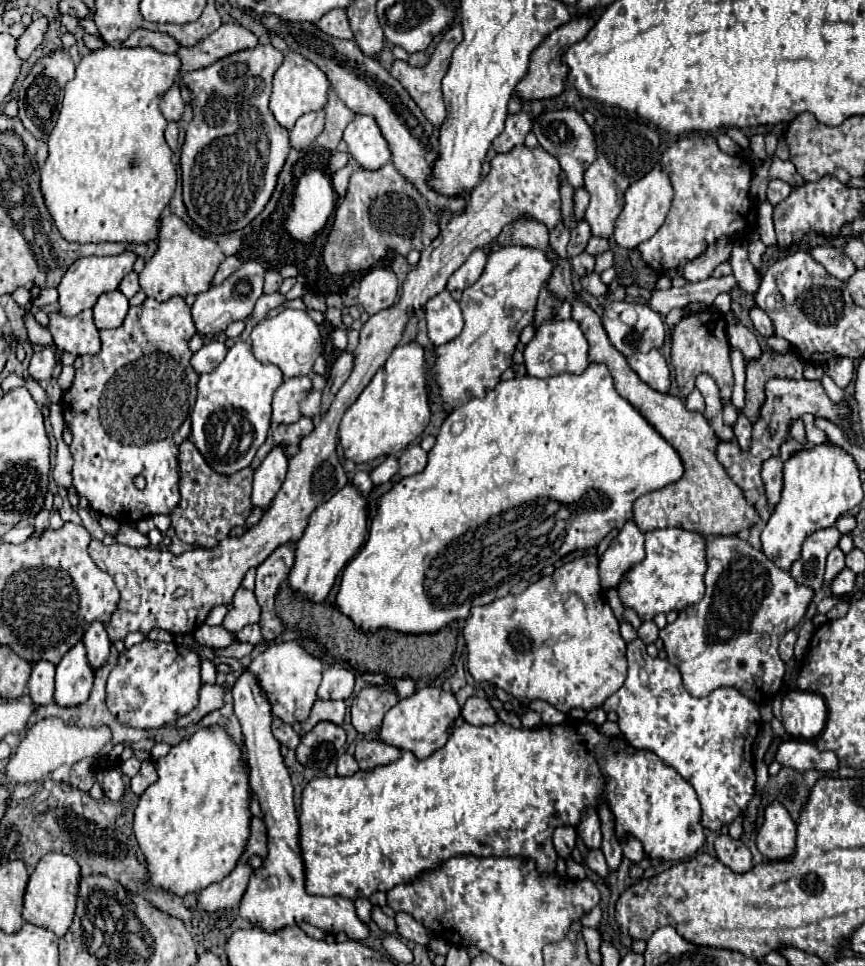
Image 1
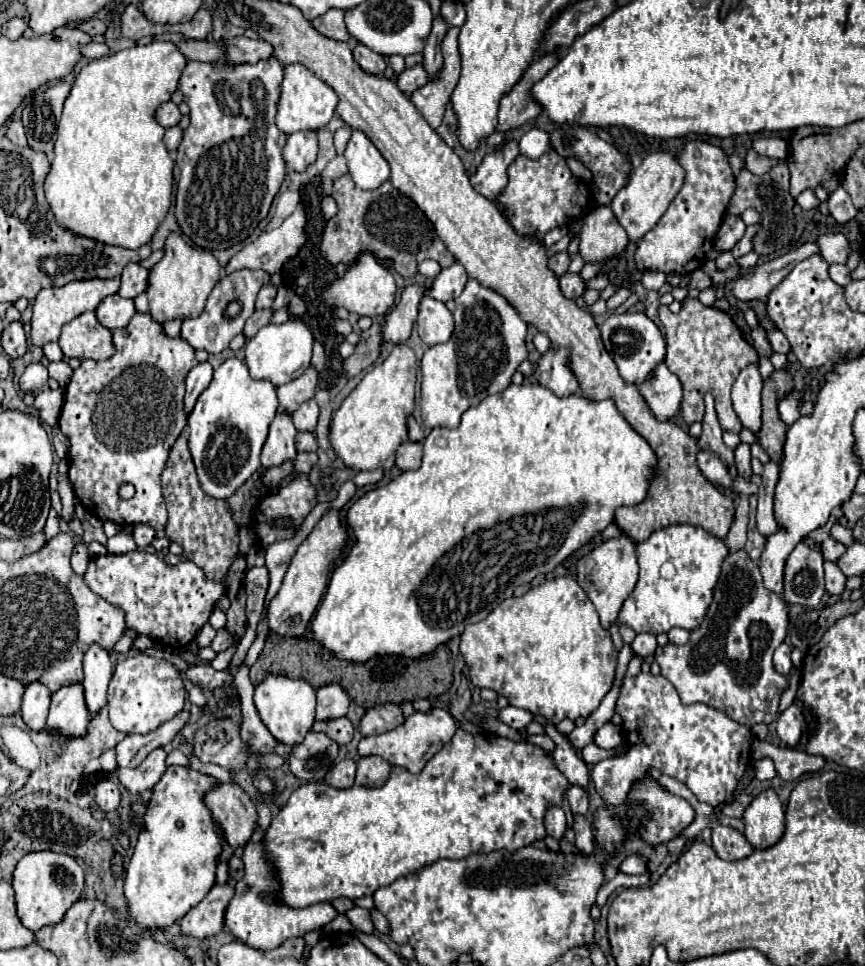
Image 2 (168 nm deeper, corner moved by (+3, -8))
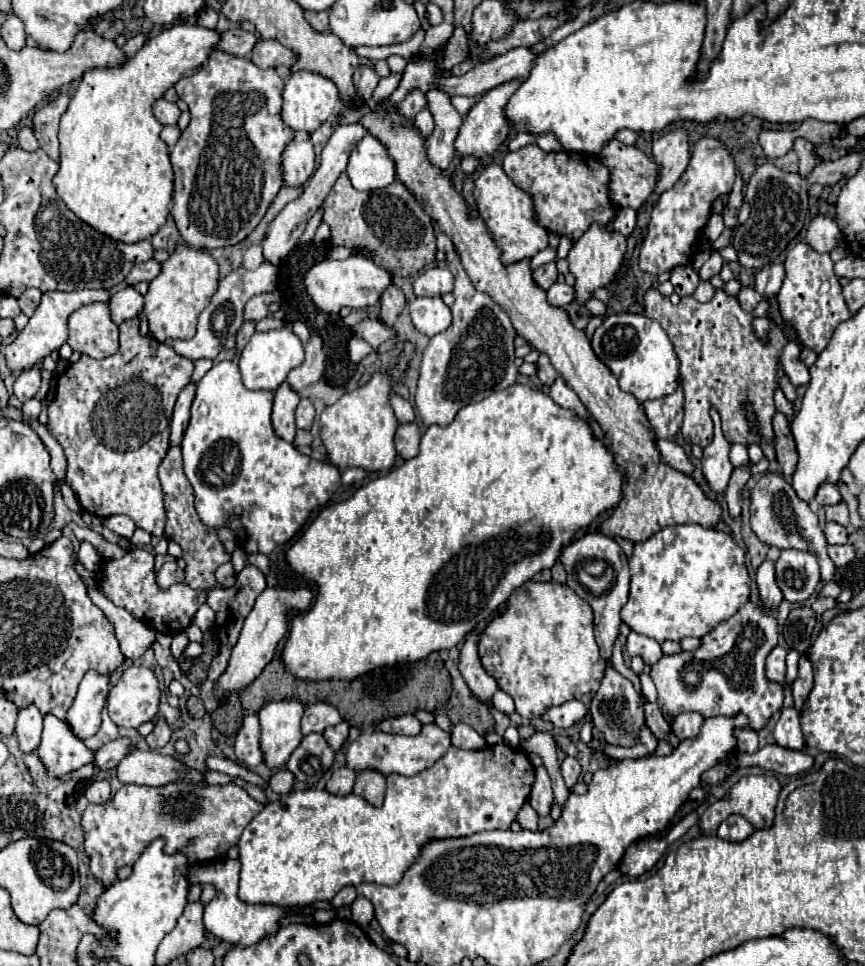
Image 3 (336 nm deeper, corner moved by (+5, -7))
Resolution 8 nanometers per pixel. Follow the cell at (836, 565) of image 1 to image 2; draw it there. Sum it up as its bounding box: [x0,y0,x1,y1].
[822,537,846,563]

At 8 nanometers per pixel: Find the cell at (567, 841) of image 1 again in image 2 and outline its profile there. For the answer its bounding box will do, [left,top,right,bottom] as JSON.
[544,807,566,841]

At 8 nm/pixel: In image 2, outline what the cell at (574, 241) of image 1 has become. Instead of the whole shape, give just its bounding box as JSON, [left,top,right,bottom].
[550,251,570,277]

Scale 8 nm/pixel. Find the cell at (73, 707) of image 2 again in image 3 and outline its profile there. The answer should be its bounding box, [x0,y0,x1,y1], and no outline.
[36,714,88,776]

